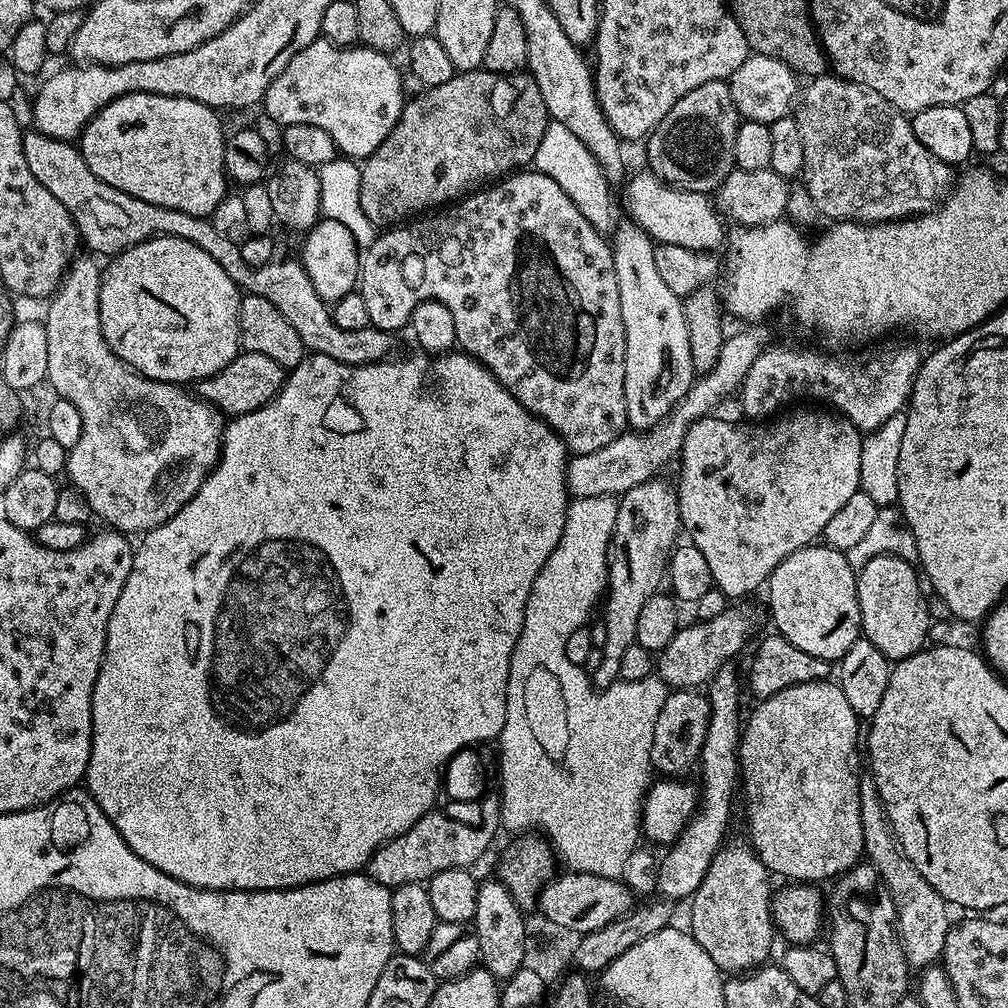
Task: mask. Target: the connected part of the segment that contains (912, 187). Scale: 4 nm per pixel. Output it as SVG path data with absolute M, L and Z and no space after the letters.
M825 74L809 79L808 89L803 89L802 95L798 100L798 107L795 109L794 117L800 127L802 146L805 150L804 169L802 171L803 183L807 185L809 194L814 200L821 217L829 216L827 219L832 222L843 222L845 220L857 220L860 224L887 224L890 220L907 220L909 216L923 216L924 213L933 211L948 195L954 184L953 165L942 162L914 138L911 119L905 113L899 112L893 104L886 102L874 90L863 88L861 84L855 84L849 80L841 80L835 74Z

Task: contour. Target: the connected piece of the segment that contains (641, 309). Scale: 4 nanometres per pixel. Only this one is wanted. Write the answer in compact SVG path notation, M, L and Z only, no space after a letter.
M635 222L621 223L611 233L614 274L618 274L618 303L622 306L622 322L626 338L624 355L624 389L626 390L626 418L628 428L645 432L666 419L674 410L676 403L683 398L694 381L694 371L690 352L690 334L687 333L686 315L683 314L684 301L666 286L658 274L654 262L656 244L647 232L642 231Z

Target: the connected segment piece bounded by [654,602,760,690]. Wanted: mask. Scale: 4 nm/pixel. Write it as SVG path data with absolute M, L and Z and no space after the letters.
M736 602L727 608L718 618L696 620L692 625L681 627L674 634L670 646L666 646L658 654L654 668L672 690L688 690L693 687L692 676L701 676L704 682L712 679L720 667L735 661L736 655L747 644L748 639L756 632L760 624L760 612L752 602Z

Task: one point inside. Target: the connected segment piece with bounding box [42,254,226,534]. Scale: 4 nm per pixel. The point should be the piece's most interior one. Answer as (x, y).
(146, 447)

